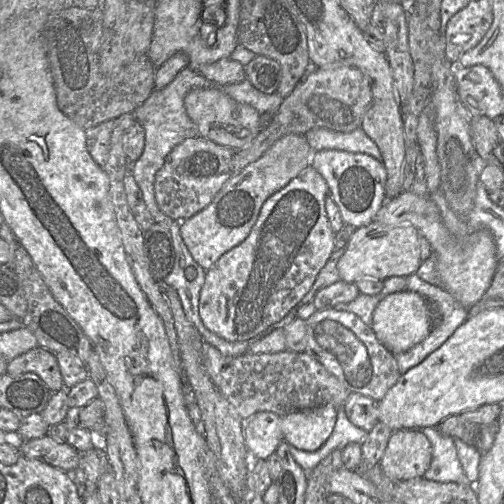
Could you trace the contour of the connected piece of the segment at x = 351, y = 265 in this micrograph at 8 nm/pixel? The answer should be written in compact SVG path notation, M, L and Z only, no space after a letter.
M372 221L357 228L348 240L337 263L339 281L354 283L359 279L385 280L393 276L408 277L418 270L421 259L418 238L420 233L412 225L383 225Z

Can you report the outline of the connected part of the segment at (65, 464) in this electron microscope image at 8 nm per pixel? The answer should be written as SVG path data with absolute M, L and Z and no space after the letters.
M48 436L27 440L18 451L28 459L40 460L66 473L72 473L79 462L78 451L66 442L57 442Z

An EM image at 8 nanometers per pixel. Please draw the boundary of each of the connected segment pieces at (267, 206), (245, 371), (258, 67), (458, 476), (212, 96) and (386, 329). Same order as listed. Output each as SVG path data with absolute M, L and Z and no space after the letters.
M309 165L302 173L292 179L284 188L271 195L263 204L258 218L248 237L239 245L223 254L218 261L206 272L205 281L200 292L199 315L204 326L212 333L230 342L248 341L276 322L282 320L296 306L313 286L319 272L327 263L334 251L334 237L325 210L325 200L329 195L328 185L322 175Z
M204 343L203 358L206 370L220 393L235 408L241 419L254 416L257 412L269 411L279 417L289 413L317 408L326 404L341 408L351 393L335 376L305 352L282 351L267 354L245 353L239 356L226 356L212 345Z
M262 55L255 57L244 66L245 79L265 94L274 93L280 82L280 65L274 59Z
M437 427L420 429L432 448L432 459L423 478L440 483L469 483L458 458L453 438L443 435Z
M216 88L191 90L184 105L198 135L235 151L247 146L261 130L260 114L252 106L237 102Z
M404 290L388 294L375 307L370 328L379 342L392 354L408 351L430 333L432 318L428 301L416 292Z

